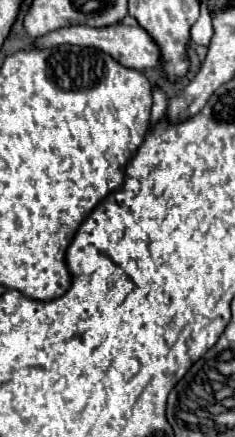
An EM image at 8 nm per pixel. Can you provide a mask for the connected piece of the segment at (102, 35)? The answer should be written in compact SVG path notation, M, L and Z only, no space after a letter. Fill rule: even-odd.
M115 24L115 26L105 26L105 28L91 28L91 26L65 26L59 30L53 30L51 34L45 34L41 38L35 40L35 48L51 48L51 46L61 46L61 44L75 44L75 46L89 46L89 48L97 48L107 52L111 58L115 58L115 62L119 62L125 68L133 68L133 70L147 70L147 68L155 68L159 66L161 54L157 44L153 42L153 38L139 26L123 26L123 24Z

